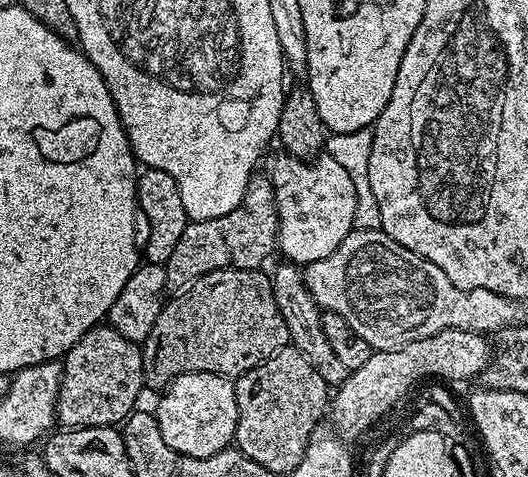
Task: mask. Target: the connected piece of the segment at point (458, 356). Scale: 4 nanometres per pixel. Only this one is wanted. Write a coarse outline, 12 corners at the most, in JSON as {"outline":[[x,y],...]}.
{"outline":[[435,332],[374,350],[331,398],[346,439],[375,425],[424,378],[476,379],[486,335]]}

